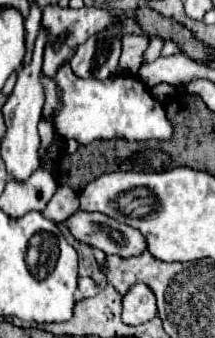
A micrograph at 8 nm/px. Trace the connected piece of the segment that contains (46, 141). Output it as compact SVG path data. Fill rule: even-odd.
M43 120L39 122L39 136L41 136L41 158L47 158L45 156L45 148L53 142L55 134L53 134L53 122L51 120Z

